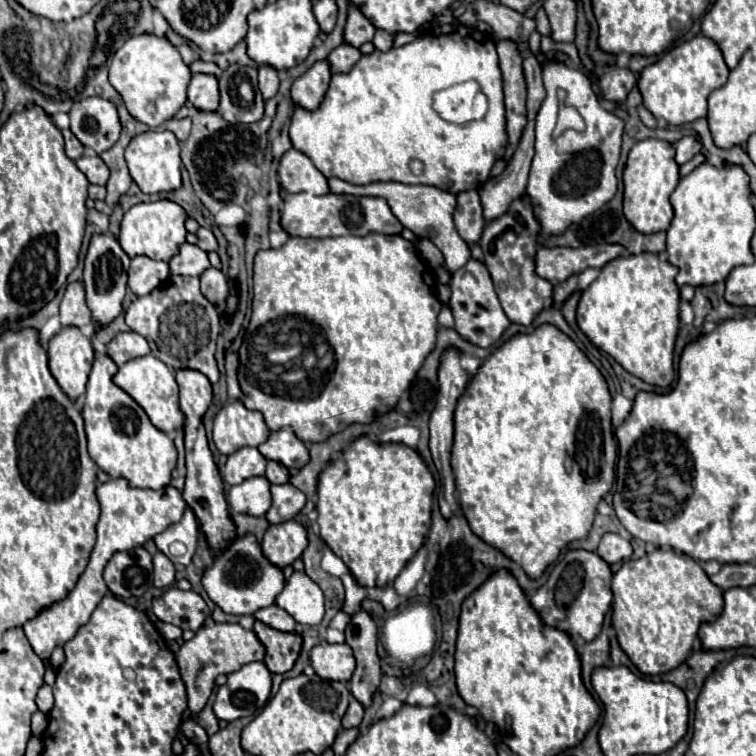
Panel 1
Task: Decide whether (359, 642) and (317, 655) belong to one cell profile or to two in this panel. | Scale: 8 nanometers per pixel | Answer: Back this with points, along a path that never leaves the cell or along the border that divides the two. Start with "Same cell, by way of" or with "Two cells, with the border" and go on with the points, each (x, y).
Two cells, with the border (345, 643), (353, 650), (356, 661), (356, 669), (349, 682)

